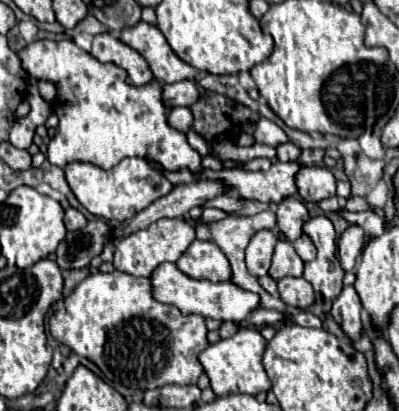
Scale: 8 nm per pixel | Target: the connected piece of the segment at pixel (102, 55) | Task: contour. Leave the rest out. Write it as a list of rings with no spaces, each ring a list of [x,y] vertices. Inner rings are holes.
[[[102,33],[94,37],[92,43],[92,51],[90,51],[100,63],[114,63],[120,69],[126,71],[126,81],[134,87],[140,85],[148,85],[150,81],[154,81],[154,75],[146,63],[146,59],[130,49],[128,45],[124,45],[118,37],[114,37],[112,33]]]

